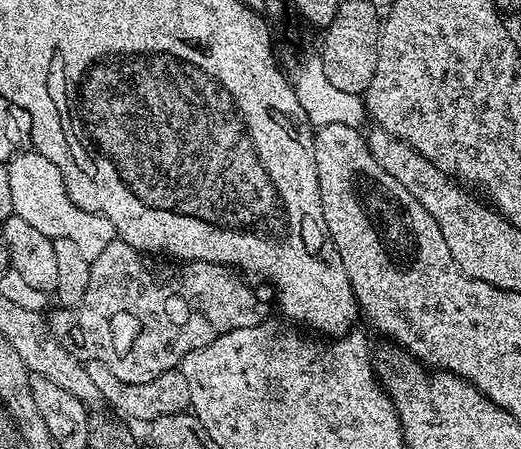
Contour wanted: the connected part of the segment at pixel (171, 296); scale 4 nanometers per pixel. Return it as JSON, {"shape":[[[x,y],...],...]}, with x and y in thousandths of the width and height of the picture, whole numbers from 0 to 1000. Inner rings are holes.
{"shape":[[[228,532],[217,535],[213,548],[205,548],[205,557],[198,557],[198,566],[190,566],[190,575],[182,575],[175,584],[175,628],[167,637],[167,655],[159,655],[159,664],[142,686],[111,684],[107,688],[109,697],[92,706],[92,717],[106,744],[106,753],[113,753],[117,768],[136,788],[150,793],[157,806],[188,802],[198,815],[205,815],[205,824],[213,824],[213,833],[221,842],[228,842],[246,855],[273,855],[274,851],[290,851],[298,842],[305,842],[305,833],[334,826],[345,813],[347,802],[359,797],[359,788],[367,788],[374,780],[413,762],[413,753],[420,753],[443,735],[480,731],[503,719],[501,677],[493,670],[491,655],[461,624],[464,617],[449,599],[441,597],[440,590],[390,584],[388,579],[307,588],[301,579],[307,577],[288,575],[280,563],[265,561],[263,555],[244,548],[244,539]]]}

